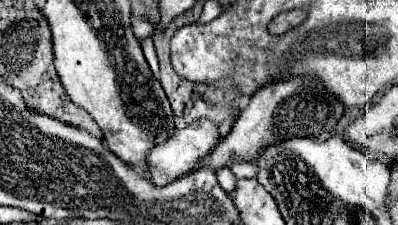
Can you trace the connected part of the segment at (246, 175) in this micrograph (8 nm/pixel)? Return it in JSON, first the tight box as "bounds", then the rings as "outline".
{"bounds":[231,161,257,179],"outline":[[[235,161],[235,165],[233,165],[233,169],[231,169],[239,179],[257,179],[257,165],[245,165],[245,163],[237,163]]]}

